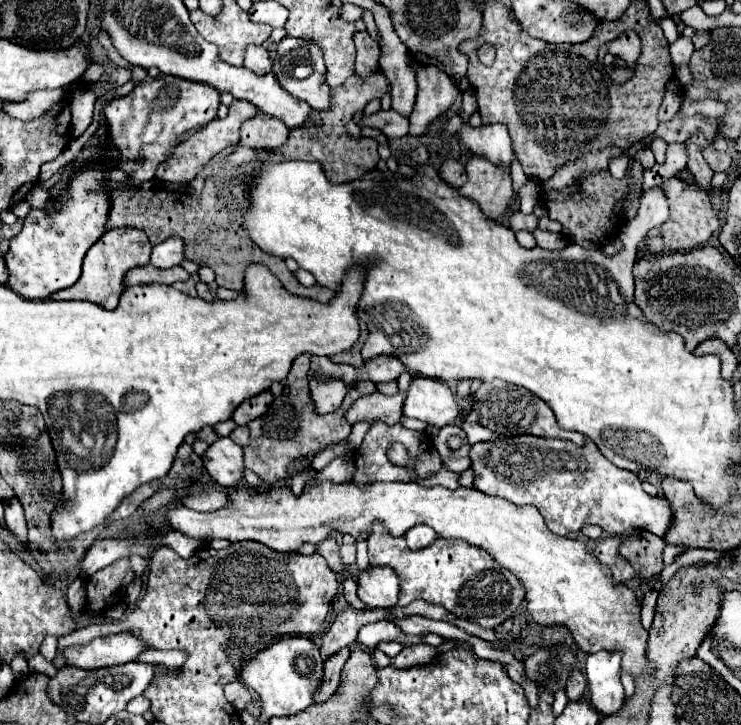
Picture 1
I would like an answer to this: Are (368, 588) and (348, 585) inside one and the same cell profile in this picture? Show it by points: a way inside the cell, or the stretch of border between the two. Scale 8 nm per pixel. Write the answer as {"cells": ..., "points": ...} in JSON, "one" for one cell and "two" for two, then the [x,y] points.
{"cells":"two","points":[[355,578],[355,581],[358,586],[358,597],[366,604],[366,607]]}

